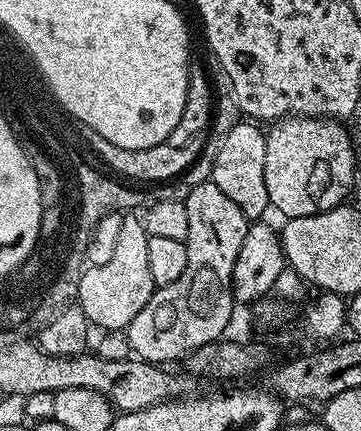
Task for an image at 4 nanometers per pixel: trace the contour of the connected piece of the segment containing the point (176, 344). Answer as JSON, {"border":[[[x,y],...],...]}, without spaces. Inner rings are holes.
{"border":[[[203,179],[200,185],[192,184],[186,207],[189,211],[189,235],[186,239],[189,263],[185,263],[185,272],[173,283],[158,286],[149,303],[145,303],[145,307],[133,315],[125,330],[132,354],[140,361],[160,367],[170,366],[170,361],[182,362],[190,353],[197,351],[197,347],[205,347],[205,343],[220,340],[226,334],[223,332],[230,327],[231,316],[237,308],[235,296],[231,293],[233,263],[237,263],[241,243],[245,243],[248,217],[210,179]]]}

